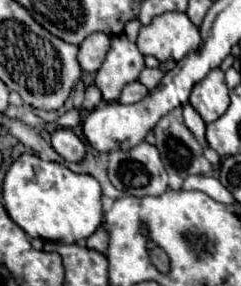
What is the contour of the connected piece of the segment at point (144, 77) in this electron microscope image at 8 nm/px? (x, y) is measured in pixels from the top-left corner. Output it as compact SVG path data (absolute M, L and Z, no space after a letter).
M145 67L145 69L139 73L139 81L141 81L149 91L157 87L157 83L161 81L161 77L163 77L163 71L161 71L161 69L149 69L149 67Z

